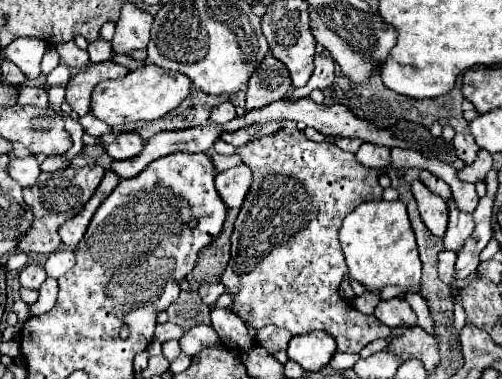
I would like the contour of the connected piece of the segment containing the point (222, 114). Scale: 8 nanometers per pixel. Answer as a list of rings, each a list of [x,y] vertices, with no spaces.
[[[224,101],[222,105],[214,107],[212,113],[210,113],[210,123],[216,123],[216,125],[226,125],[230,123],[232,119],[236,117],[236,109],[230,101]]]

